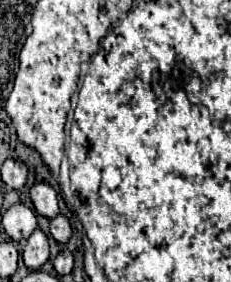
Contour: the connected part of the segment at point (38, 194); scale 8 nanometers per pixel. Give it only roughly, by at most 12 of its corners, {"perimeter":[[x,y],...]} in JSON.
{"perimeter":[[35,183],[29,191],[37,213],[59,215],[57,193],[49,183]]}

